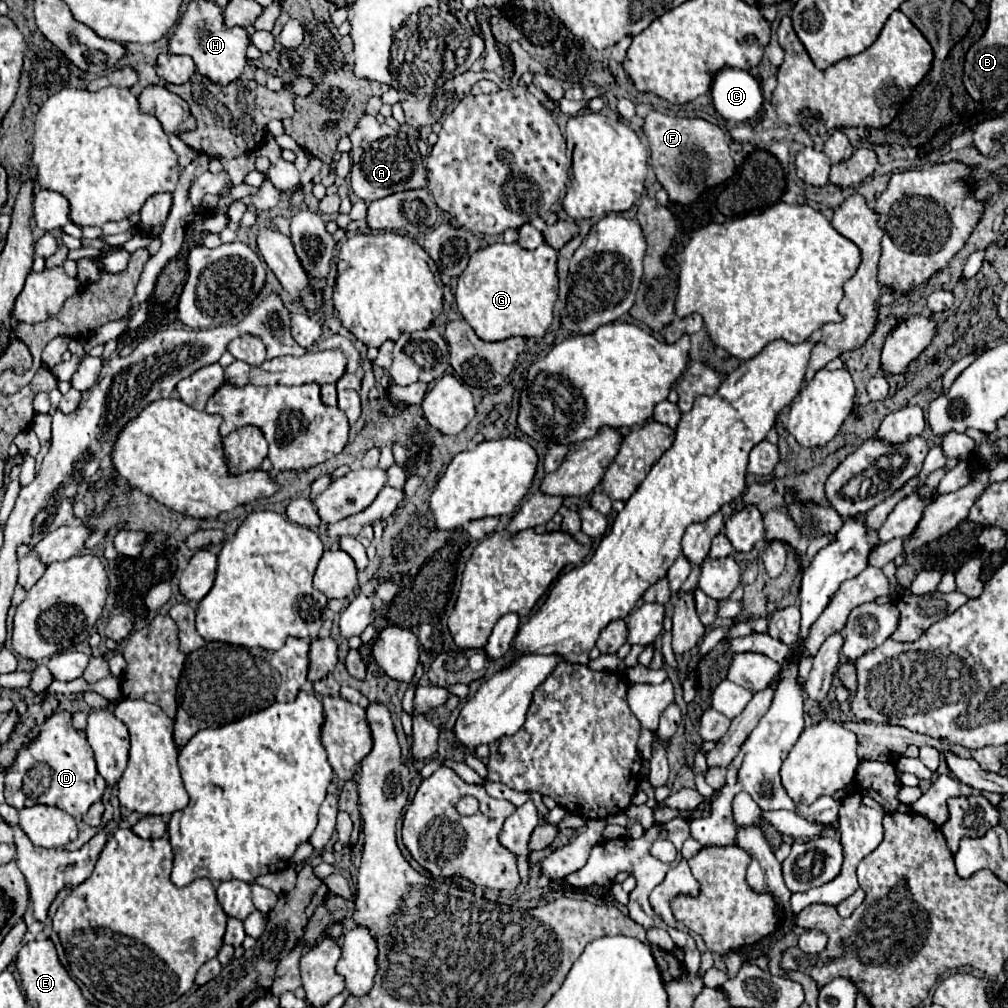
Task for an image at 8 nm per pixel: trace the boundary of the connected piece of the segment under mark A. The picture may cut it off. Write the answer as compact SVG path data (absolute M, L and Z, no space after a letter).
M363 113L363 117L359 119L355 131L349 135L349 139L353 143L353 149L351 149L351 161L353 161L353 167L351 167L351 187L353 187L353 193L359 199L371 203L371 201L383 199L383 197L399 193L399 191L411 191L411 189L423 189L423 187L427 187L425 163L423 163L423 157L419 153L415 137L407 135L401 129L395 131L387 123L379 123L373 115Z

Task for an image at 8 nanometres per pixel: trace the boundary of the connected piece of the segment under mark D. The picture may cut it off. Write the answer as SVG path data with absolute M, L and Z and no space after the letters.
M57 711L45 719L37 739L21 747L15 761L5 771L5 803L23 809L33 805L51 805L81 819L87 809L101 801L107 791L107 781L97 773L95 755L87 737L73 729L73 713Z

